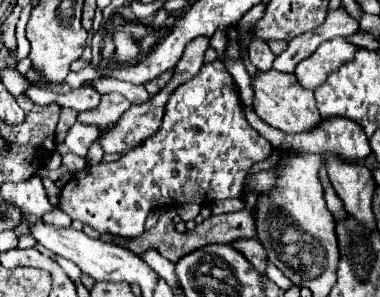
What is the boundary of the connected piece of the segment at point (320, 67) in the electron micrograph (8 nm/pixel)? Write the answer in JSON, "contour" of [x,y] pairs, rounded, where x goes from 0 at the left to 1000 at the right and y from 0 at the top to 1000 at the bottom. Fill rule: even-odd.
{"contour":[[[905,128],[858,135],[837,155],[837,168],[821,189],[811,189],[805,202],[795,202],[784,215],[774,249],[784,256],[784,276],[795,276],[800,296],[826,303],[842,283],[853,283],[853,269],[879,236],[889,236],[911,202],[926,202],[937,168],[942,162],[921,141],[911,141]]]}

